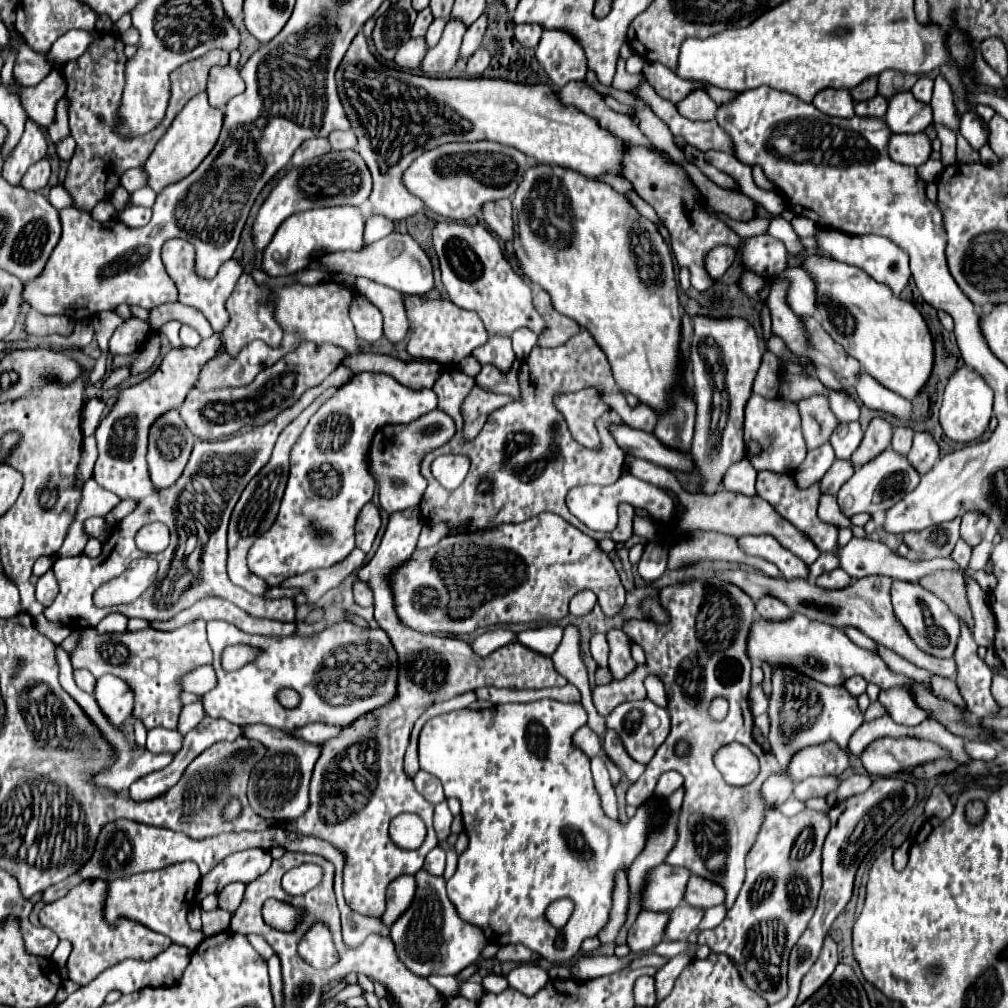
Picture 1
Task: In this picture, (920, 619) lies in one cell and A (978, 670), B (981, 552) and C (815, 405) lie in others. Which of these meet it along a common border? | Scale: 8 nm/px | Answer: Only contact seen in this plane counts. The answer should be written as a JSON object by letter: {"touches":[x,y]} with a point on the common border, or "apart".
{"A":{"touches":[958,639]},"B":"apart","C":"apart"}

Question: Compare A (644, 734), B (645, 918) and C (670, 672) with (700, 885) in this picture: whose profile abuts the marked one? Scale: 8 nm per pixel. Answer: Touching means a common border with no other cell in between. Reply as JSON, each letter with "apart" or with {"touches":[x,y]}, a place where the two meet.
{"A":"apart","B":"apart","C":{"touches":[714,883]}}

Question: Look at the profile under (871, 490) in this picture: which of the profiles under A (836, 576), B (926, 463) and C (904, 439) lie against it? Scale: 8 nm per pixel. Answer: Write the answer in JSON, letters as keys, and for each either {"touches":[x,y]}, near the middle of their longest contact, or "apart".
{"A":"apart","B":{"touches":[912,465]},"C":{"touches":[897,451]}}

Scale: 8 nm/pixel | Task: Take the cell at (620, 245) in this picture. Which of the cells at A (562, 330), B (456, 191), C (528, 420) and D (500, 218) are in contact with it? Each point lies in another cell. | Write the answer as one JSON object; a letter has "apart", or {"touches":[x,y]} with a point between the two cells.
{"A":{"touches":[556,309]},"B":{"touches":[519,183]},"C":{"touches":[589,333]},"D":{"touches":[512,219]}}

